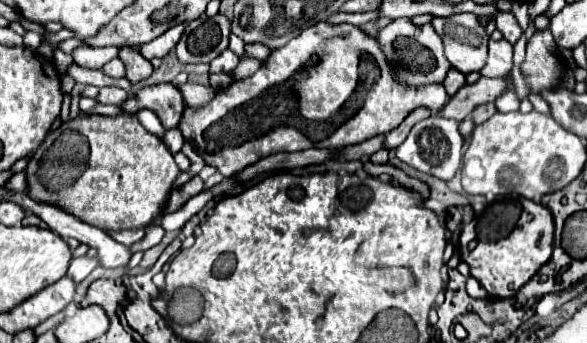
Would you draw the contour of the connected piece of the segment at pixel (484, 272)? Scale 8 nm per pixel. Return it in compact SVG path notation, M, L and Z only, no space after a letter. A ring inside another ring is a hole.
M504 196L486 206L460 234L460 256L474 276L494 298L514 296L542 264L550 260L554 246L552 212L522 196Z

